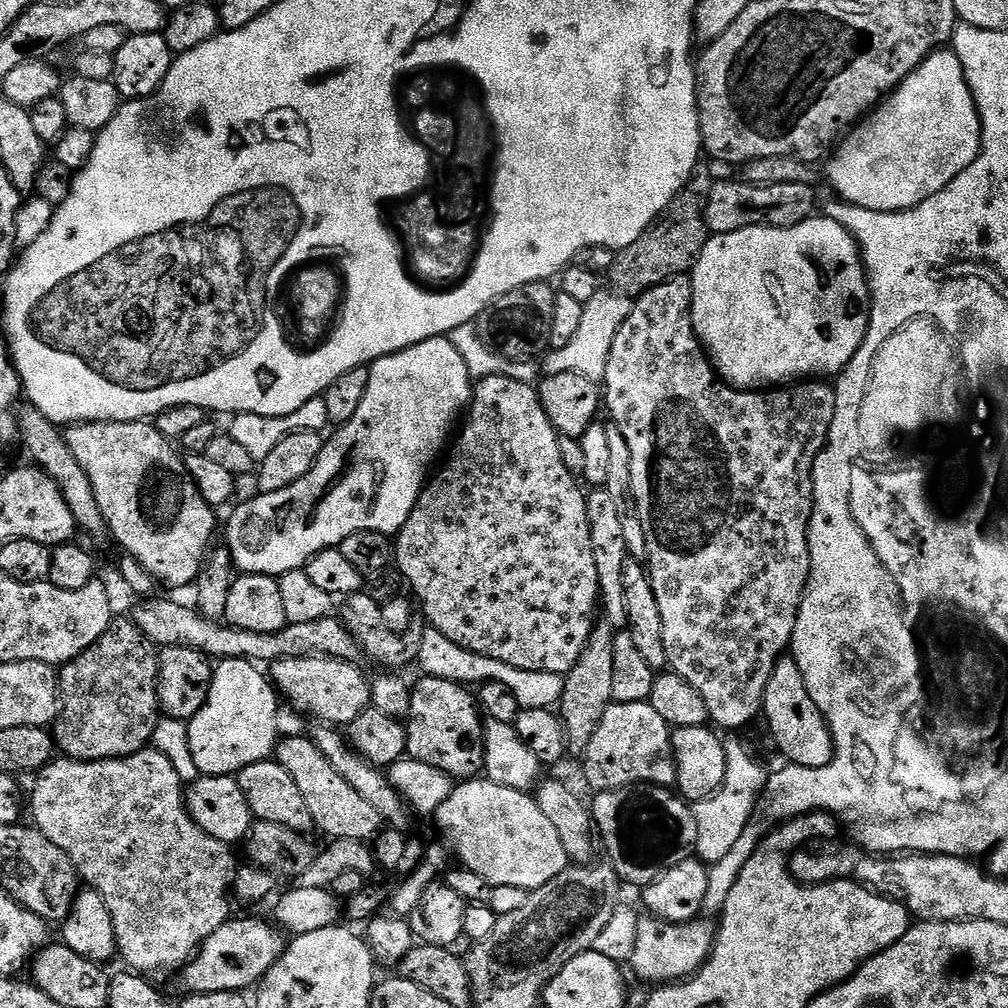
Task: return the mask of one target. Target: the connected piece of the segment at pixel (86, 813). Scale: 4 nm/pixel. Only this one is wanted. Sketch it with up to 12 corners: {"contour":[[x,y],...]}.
{"contour":[[152,746],[56,758],[31,823],[140,974],[233,915],[238,861]]}

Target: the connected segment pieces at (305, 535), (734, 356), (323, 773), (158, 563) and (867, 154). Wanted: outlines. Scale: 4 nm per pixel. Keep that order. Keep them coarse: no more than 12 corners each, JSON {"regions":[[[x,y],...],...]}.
{"regions":[[[451,339],[381,356],[350,422],[226,547],[279,578],[392,538],[471,401]],[[831,215],[709,235],[692,325],[731,388],[843,372],[868,333]],[[307,735],[283,737],[313,825],[332,840],[371,841],[378,811]],[[142,420],[64,432],[116,539],[161,585],[199,577],[217,513]],[[955,51],[831,153],[843,203],[904,212],[980,157]]]}

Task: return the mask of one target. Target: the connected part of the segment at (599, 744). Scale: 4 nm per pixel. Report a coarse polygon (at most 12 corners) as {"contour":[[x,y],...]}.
{"contour":[[612,703],[584,751],[596,792],[672,786],[673,729]]}

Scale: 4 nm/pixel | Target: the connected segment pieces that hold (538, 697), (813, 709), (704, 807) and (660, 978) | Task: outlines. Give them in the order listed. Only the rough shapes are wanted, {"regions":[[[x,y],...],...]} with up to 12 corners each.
{"regions":[[[424,628],[417,665],[465,686],[502,682],[521,709],[555,707],[564,676],[508,668]],[[791,654],[766,682],[762,720],[788,764],[821,768],[832,731]],[[736,736],[726,775],[691,807],[710,866],[741,838],[770,775]],[[704,918],[637,922],[630,965],[640,980],[680,982],[708,960]]]}

